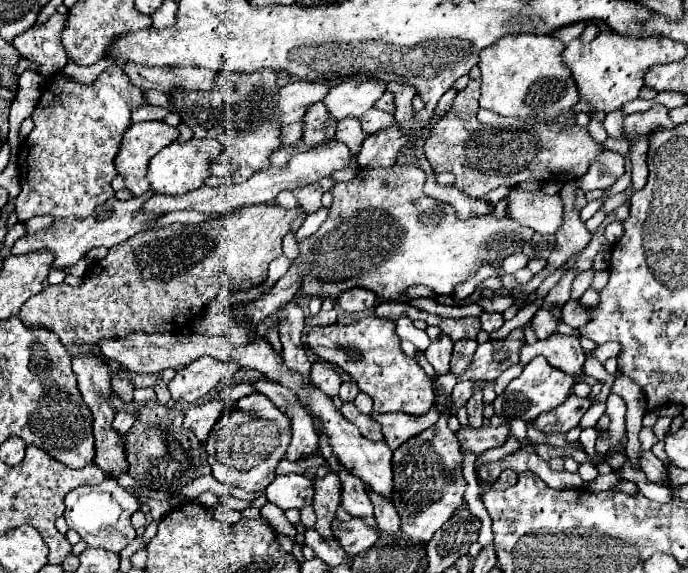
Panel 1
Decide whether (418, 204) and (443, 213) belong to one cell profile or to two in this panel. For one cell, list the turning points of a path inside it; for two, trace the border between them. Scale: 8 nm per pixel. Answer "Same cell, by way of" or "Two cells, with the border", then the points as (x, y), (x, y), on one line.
Same cell, by way of (431, 206)

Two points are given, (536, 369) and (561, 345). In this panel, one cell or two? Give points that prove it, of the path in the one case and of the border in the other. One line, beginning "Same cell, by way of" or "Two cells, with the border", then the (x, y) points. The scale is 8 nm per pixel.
Two cells, with the border (524, 367), (533, 358), (542, 356), (544, 359), (547, 359), (547, 362), (553, 368), (558, 368), (561, 372), (565, 372), (566, 375), (570, 376)

